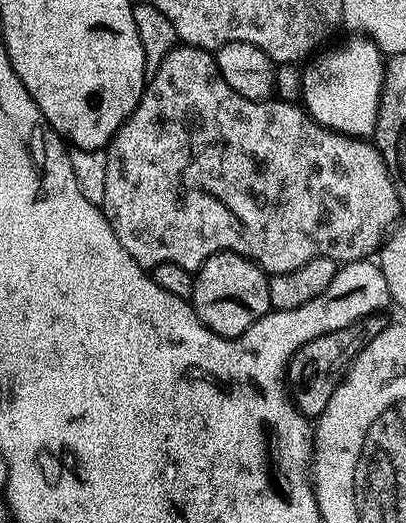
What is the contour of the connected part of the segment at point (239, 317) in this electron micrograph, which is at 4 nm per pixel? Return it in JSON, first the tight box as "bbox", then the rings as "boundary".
{"bbox":[190,250,271,338],"boundary":[[[222,250],[220,254],[209,256],[203,261],[203,266],[195,274],[195,287],[190,296],[190,303],[194,306],[197,316],[211,331],[222,338],[236,338],[241,336],[257,320],[271,313],[269,300],[268,275],[255,262]]]}

